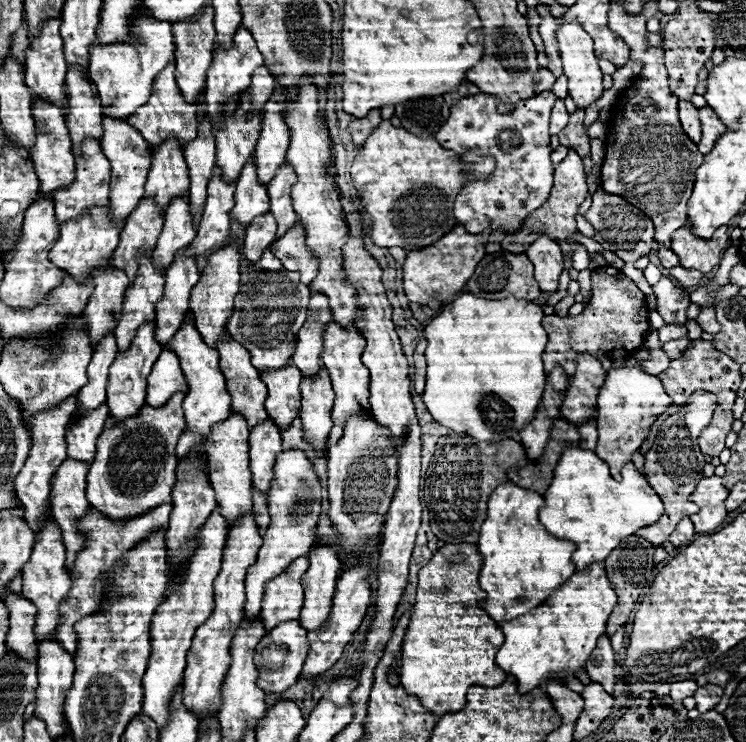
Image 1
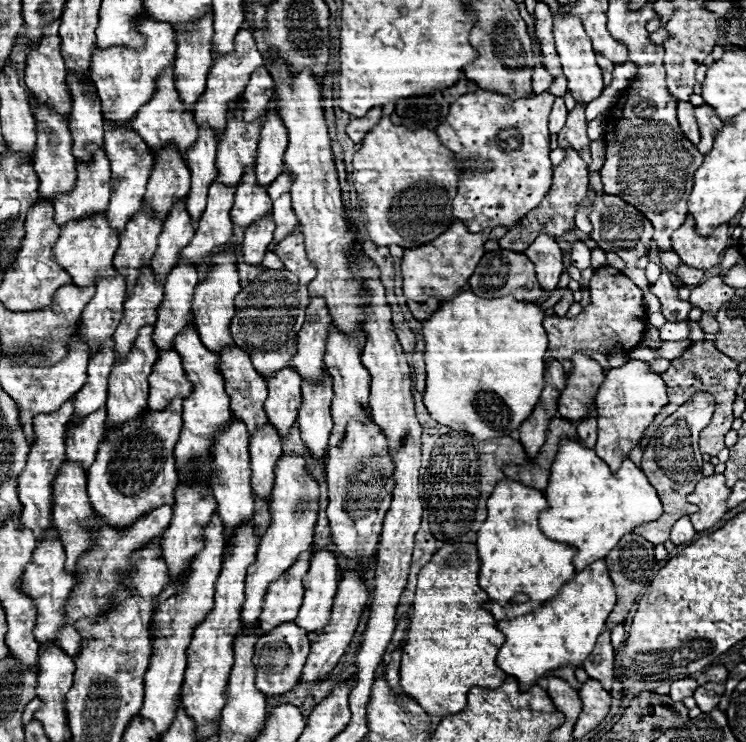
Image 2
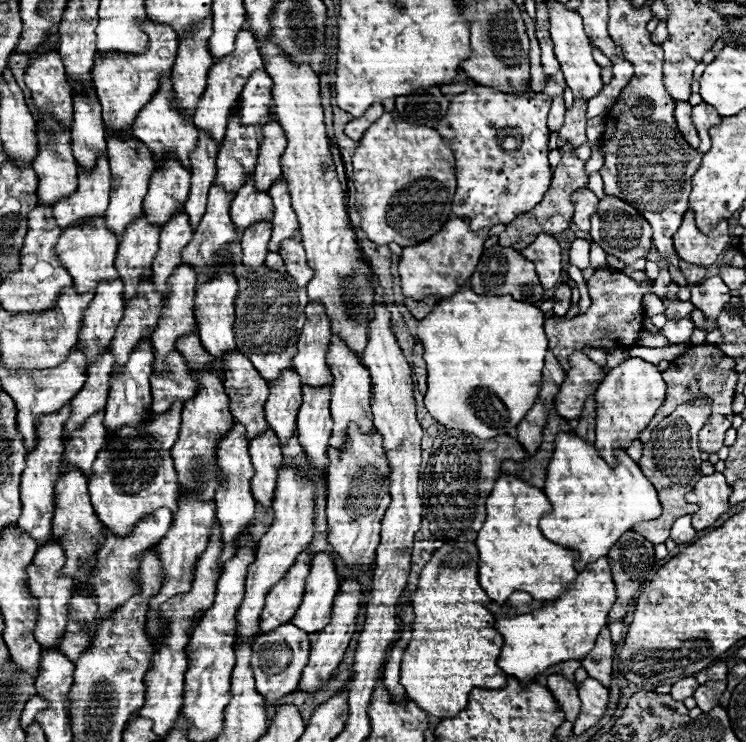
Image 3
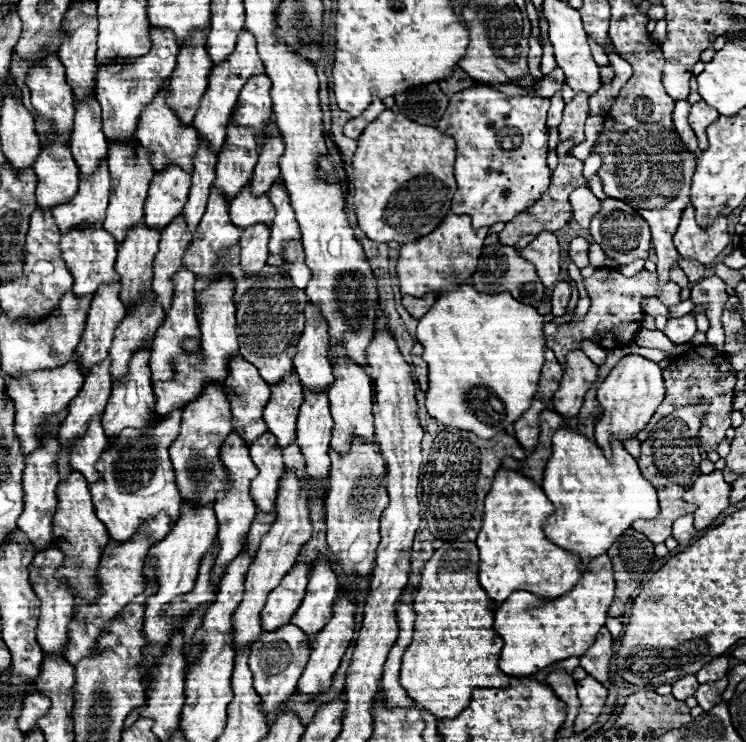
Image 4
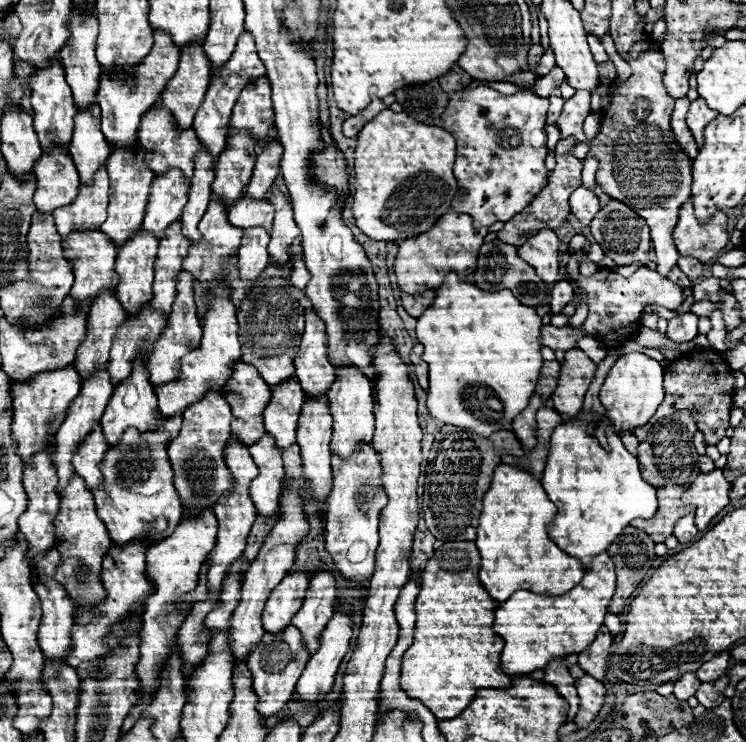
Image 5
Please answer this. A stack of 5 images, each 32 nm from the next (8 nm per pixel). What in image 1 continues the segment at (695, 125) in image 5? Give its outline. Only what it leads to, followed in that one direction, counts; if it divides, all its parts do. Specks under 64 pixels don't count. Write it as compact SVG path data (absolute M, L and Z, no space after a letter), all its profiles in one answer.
M710 106L698 108L698 118L702 124L702 140L698 144L698 150L702 154L708 154L712 150L712 144L716 142L716 136L720 136L720 132L724 132L726 126L722 124L722 120L716 116L716 112Z

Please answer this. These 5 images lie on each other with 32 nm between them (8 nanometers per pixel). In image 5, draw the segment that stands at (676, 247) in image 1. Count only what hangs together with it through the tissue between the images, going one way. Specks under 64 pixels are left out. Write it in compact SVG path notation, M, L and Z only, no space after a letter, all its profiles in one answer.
M690 198L680 206L678 222L674 226L672 236L680 254L694 256L702 264L710 264L714 256L730 240L730 234L726 232L726 214L718 210L708 222L700 224L692 212L692 198Z

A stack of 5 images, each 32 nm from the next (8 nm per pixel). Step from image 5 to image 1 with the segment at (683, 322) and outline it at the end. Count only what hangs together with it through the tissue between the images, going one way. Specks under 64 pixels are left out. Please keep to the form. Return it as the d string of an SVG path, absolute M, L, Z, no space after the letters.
M664 324L664 326L658 330L658 336L660 336L660 342L670 342L670 340L686 338L686 336L688 336L688 330L686 330L686 324L682 324L682 326Z

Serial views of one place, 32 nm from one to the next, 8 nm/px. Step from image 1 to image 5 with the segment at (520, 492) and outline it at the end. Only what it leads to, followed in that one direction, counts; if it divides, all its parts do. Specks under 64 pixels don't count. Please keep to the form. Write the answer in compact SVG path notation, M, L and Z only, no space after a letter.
M500 464L494 470L490 490L484 494L484 508L474 540L482 556L480 582L494 600L504 602L516 590L560 594L582 580L582 564L558 548L548 536L554 518L556 506L548 500L536 476L508 464Z

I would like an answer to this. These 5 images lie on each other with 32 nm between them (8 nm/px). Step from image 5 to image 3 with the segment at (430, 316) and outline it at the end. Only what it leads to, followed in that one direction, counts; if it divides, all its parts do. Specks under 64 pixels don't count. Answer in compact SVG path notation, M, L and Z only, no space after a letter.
M460 286L448 298L440 298L434 310L420 320L418 338L424 344L424 360L428 364L428 390L424 406L430 416L456 430L472 432L482 440L508 434L516 436L516 424L536 400L542 380L544 354L548 340L544 334L544 314L532 306L514 300L512 296L482 296L468 286Z

